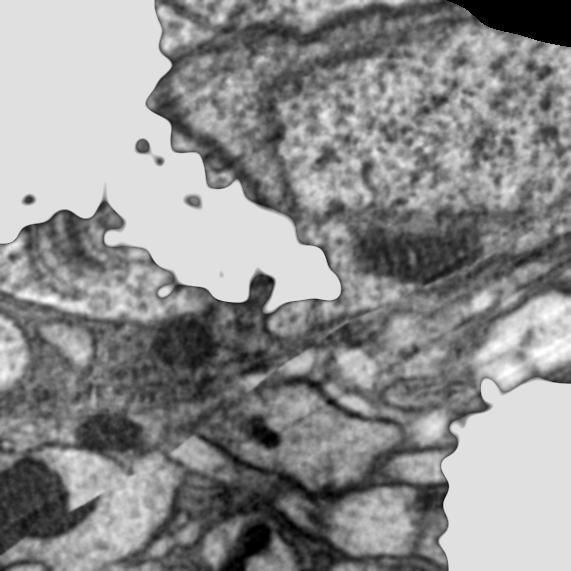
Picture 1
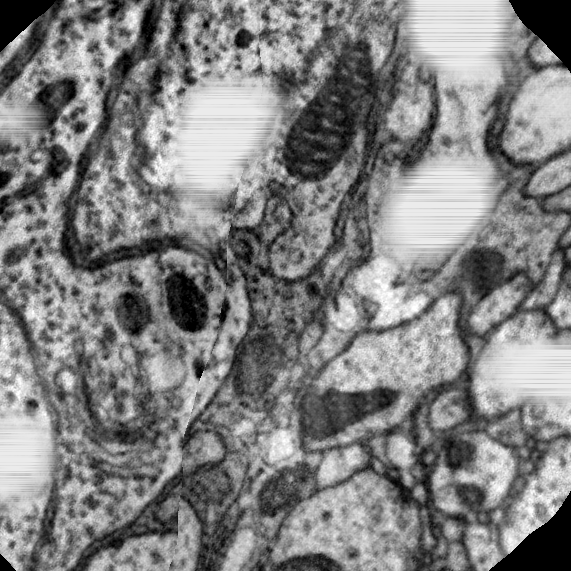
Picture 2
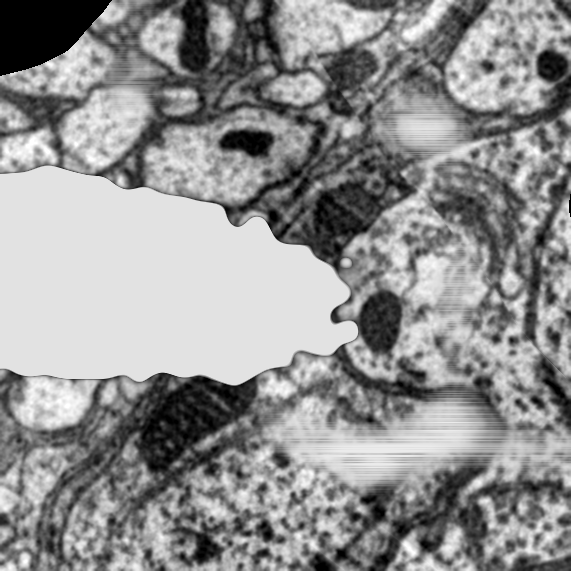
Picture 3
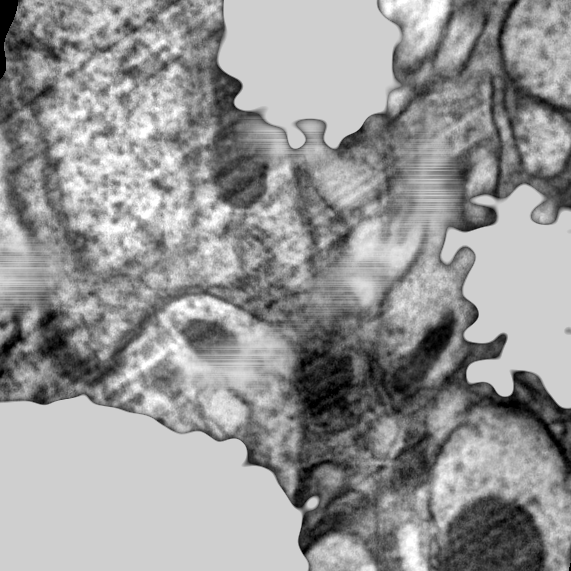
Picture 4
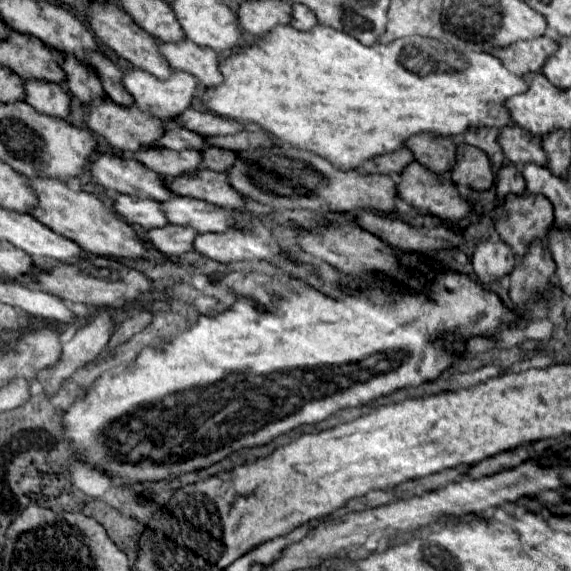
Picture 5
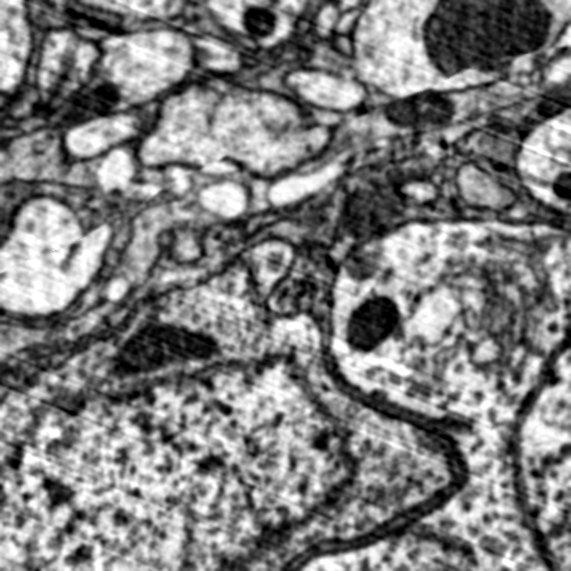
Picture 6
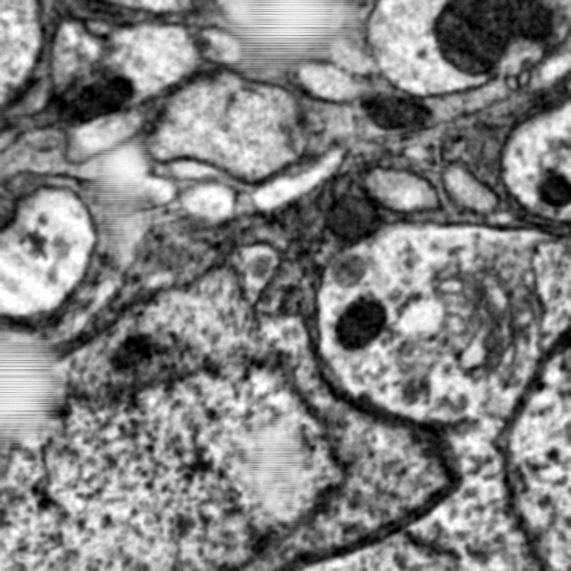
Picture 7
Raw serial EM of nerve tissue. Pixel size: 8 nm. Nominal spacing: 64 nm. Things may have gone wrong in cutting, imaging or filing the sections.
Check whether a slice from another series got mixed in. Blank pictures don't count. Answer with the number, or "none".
5

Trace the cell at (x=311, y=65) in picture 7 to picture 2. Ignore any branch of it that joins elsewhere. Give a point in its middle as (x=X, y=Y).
(x=337, y=463)

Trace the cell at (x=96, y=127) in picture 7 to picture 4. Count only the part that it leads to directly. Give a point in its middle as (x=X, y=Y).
(x=483, y=171)

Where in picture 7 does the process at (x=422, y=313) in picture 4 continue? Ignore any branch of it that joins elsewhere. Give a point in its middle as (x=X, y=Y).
(x=249, y=129)

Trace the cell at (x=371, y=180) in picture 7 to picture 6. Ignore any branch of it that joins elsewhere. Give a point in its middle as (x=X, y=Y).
(x=417, y=191)

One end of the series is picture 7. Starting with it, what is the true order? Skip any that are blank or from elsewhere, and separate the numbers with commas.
7, 6, 1, 3, 4, 2

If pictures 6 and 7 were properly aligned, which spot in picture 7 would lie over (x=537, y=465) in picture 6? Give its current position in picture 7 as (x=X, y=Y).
(x=524, y=470)

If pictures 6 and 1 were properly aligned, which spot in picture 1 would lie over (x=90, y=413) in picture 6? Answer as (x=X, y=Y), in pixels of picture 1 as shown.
(x=501, y=210)

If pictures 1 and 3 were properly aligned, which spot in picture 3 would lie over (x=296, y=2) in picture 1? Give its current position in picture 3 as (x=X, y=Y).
(x=433, y=555)

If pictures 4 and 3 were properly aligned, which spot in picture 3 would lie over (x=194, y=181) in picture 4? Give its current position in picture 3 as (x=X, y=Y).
(x=258, y=430)

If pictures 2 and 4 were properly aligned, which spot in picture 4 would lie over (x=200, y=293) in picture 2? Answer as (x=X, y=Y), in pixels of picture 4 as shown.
(x=211, y=325)

